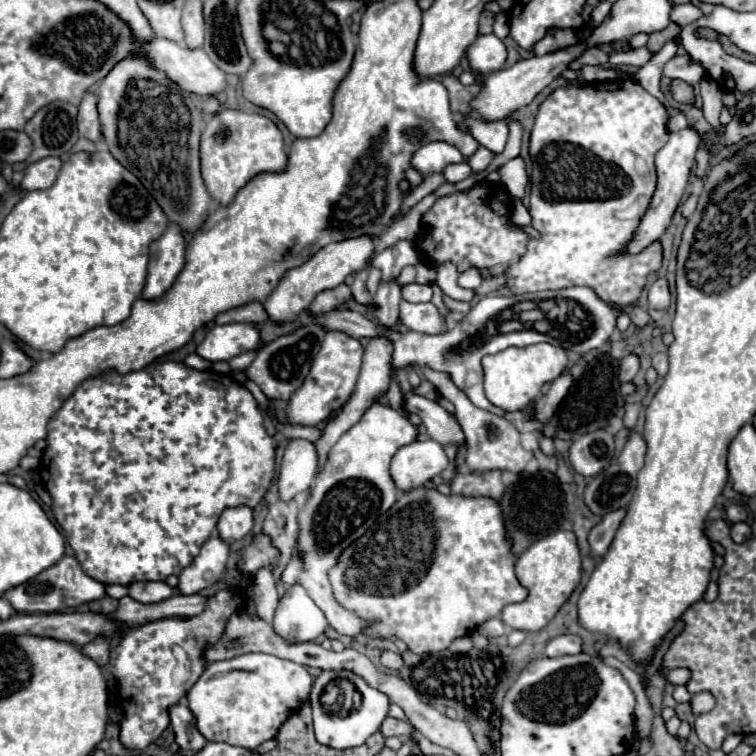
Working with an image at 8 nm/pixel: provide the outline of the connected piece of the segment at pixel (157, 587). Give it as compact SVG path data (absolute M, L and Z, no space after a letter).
M152 581L132 583L128 589L130 589L130 597L136 599L138 603L160 603L174 595L172 587L168 587L166 583L152 583Z

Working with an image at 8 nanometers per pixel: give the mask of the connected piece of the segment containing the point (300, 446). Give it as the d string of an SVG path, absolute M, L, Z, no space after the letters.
M292 439L286 445L280 475L276 481L280 499L288 501L308 491L316 477L316 469L318 469L318 455L314 445L306 439Z

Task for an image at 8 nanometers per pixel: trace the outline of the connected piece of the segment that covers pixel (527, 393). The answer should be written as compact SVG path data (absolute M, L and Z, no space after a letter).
M538 343L538 345L526 345L526 347L508 347L496 355L488 355L484 361L484 391L492 405L504 409L504 411L522 411L534 401L542 387L566 369L568 359L566 351L562 347L550 345L550 343Z

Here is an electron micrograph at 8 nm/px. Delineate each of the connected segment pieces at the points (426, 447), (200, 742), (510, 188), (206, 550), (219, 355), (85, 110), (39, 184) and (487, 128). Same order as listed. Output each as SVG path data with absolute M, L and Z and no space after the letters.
M434 439L400 447L392 457L390 475L400 491L424 487L450 465L444 449Z
M184 701L174 703L168 707L170 715L170 727L174 731L174 739L180 745L180 749L190 749L190 751L200 751L208 741L194 731L194 717L190 715L190 709L186 707Z
M522 157L510 159L508 163L504 163L498 169L498 173L500 173L502 187L508 191L508 195L514 197L514 199L518 199L518 201L522 201L524 199L524 193L526 193L526 187L530 183L524 159Z
M216 535L210 537L202 549L200 555L178 575L178 591L180 595L194 595L202 589L214 587L216 581L222 579L224 571L230 563L230 549L222 539Z
M250 323L216 325L208 331L206 339L196 347L196 353L206 361L228 361L240 353L256 349L260 335Z
M86 91L84 99L78 107L78 131L82 137L90 141L100 141L100 123L98 123L98 111L96 111L96 95Z
M40 159L36 163L32 163L26 169L26 175L22 179L22 189L26 191L34 191L34 189L48 189L54 185L58 173L62 169L62 161L60 159Z
M462 115L462 125L466 131L494 155L502 153L508 141L508 123L506 121L486 121L474 115Z

